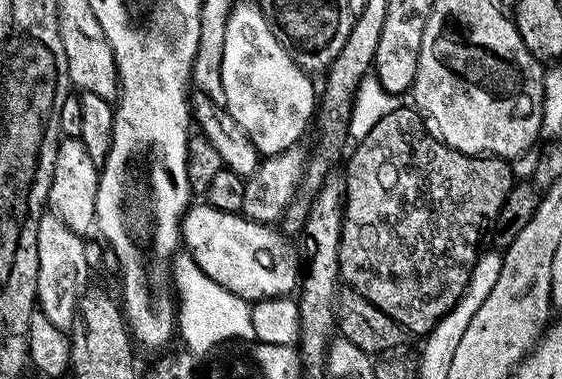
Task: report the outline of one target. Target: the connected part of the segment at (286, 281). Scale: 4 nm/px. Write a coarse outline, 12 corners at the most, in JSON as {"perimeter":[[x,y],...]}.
{"perimeter":[[206,203],[181,241],[194,268],[248,303],[294,294],[288,234]]}

